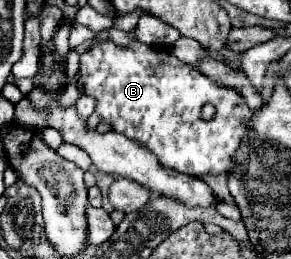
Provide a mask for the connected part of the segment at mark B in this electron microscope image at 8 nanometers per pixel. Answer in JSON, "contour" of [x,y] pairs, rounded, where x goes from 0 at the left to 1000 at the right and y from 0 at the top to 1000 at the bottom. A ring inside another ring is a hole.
{"contour":[[[385,151],[330,158],[296,205],[275,212],[275,313],[289,320],[289,367],[330,382],[330,436],[344,444],[351,475],[378,475],[385,506],[495,560],[564,645],[660,683],[742,683],[790,668],[811,645],[811,583],[866,514],[866,421],[811,344],[749,328],[742,313],[687,290],[656,251],[619,236],[584,197],[481,166],[474,151],[454,151],[433,181],[399,174]],[[701,398],[729,398],[742,413],[729,459],[694,459]]]}

